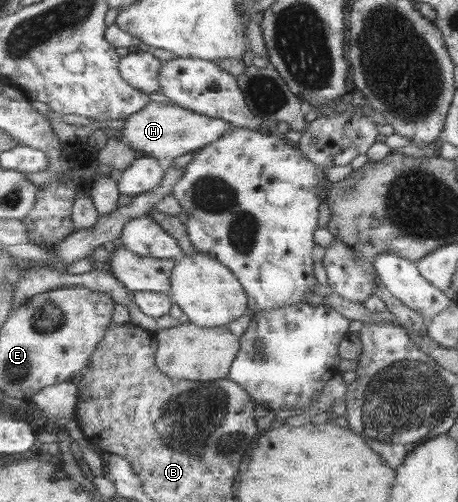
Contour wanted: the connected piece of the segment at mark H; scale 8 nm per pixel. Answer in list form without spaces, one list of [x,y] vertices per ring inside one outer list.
[[[156,103],[150,104],[140,112],[128,117],[121,129],[122,140],[137,151],[142,151],[144,157],[154,157],[163,162],[178,158],[186,152],[194,152],[212,144],[220,137],[230,132],[232,124],[223,118],[212,118],[185,109],[183,106]]]

